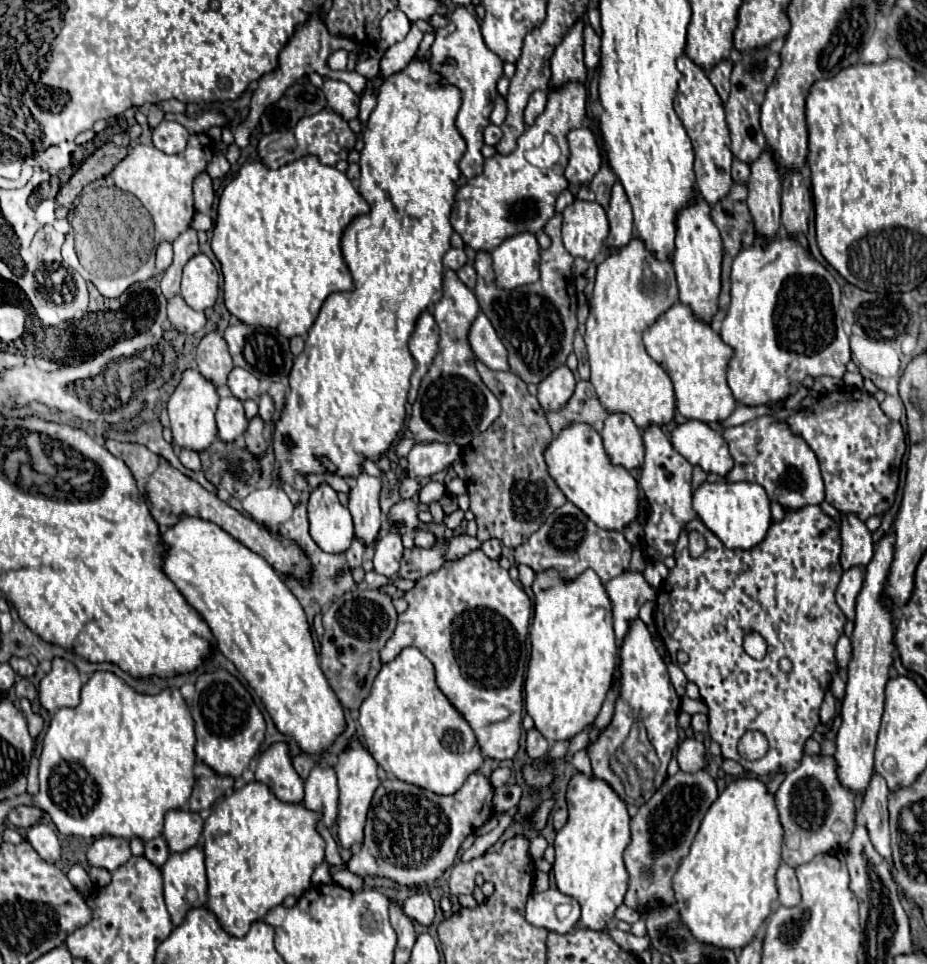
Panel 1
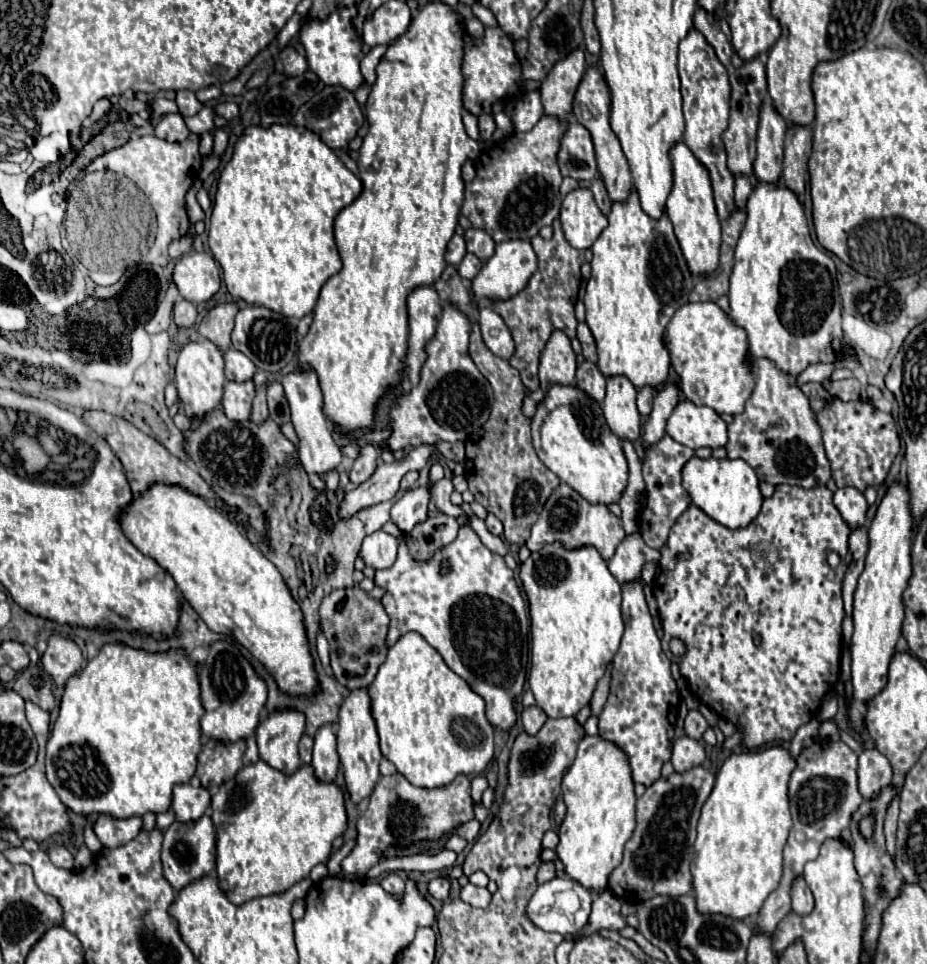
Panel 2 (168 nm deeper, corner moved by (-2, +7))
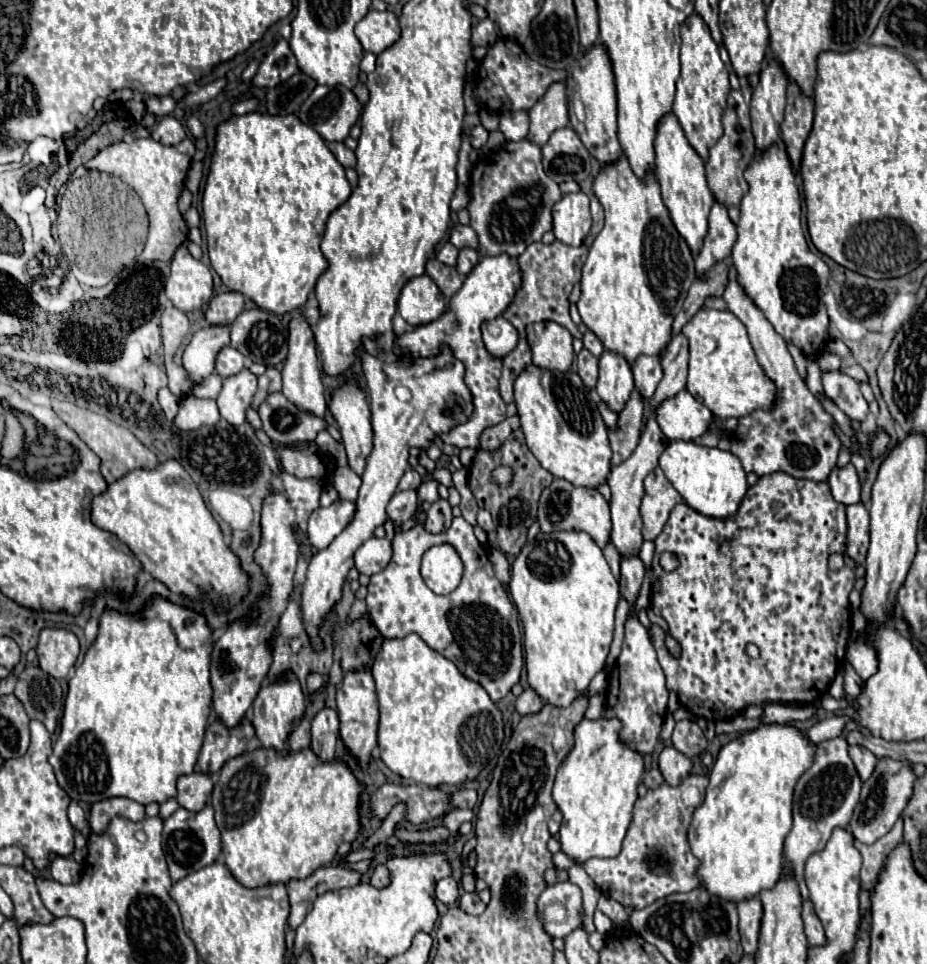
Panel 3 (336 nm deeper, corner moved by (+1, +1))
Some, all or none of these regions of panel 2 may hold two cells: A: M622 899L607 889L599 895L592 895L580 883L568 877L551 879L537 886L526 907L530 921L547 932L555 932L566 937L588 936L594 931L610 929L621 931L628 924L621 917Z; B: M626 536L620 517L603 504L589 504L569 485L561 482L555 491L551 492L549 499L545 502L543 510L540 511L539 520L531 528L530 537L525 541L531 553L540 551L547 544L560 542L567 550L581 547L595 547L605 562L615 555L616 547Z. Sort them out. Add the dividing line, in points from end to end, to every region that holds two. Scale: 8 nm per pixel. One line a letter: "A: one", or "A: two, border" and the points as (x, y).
A: two, border (593, 895), (588, 920), (579, 930), (579, 934)
B: one

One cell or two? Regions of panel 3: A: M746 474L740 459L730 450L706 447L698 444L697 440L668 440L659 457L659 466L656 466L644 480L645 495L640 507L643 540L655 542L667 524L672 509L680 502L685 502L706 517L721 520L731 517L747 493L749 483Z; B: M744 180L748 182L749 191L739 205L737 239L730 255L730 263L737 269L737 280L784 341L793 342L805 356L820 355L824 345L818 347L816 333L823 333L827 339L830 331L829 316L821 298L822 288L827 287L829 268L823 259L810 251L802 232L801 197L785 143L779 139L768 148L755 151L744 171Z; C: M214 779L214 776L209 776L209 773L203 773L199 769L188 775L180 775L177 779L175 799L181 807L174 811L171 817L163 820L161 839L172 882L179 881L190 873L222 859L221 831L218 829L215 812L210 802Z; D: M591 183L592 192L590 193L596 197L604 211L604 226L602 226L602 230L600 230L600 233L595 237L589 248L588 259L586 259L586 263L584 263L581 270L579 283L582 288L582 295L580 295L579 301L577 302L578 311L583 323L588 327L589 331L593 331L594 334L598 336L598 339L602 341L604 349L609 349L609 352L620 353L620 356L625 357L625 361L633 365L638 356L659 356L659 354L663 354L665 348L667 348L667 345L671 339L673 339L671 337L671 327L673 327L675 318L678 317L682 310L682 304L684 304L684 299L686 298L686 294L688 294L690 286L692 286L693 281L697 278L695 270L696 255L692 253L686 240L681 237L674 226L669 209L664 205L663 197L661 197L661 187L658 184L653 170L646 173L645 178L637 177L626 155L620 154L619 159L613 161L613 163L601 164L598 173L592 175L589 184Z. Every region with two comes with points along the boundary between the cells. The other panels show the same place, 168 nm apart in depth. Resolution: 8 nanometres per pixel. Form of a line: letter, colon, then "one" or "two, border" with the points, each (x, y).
A: two, border (659, 466), (671, 484), (683, 501)
B: one
C: two, border (209, 801), (196, 811), (181, 807)
D: one

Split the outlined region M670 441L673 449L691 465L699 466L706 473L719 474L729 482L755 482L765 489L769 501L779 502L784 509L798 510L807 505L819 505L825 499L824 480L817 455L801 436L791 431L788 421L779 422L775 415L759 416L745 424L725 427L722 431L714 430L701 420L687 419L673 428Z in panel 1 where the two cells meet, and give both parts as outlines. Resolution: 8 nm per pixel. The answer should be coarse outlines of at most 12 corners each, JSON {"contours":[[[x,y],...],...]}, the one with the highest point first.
{"contours":[[[766,414],[725,427],[725,480],[798,510],[824,501],[817,455]],[[701,420],[677,424],[675,451],[724,478],[733,467],[722,431]]]}

